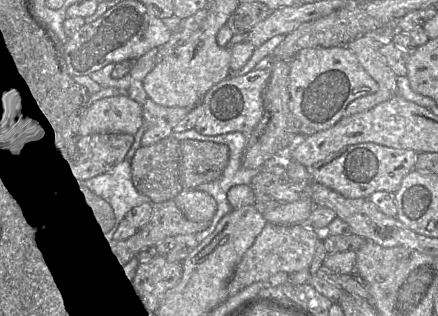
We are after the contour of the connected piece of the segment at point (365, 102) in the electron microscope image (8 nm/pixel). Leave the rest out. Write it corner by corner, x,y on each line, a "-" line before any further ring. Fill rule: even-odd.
373,34
361,36
347,44
348,49
355,54
362,67
377,82
378,90
352,101
343,117
367,111
398,94
397,76
380,53
381,45

